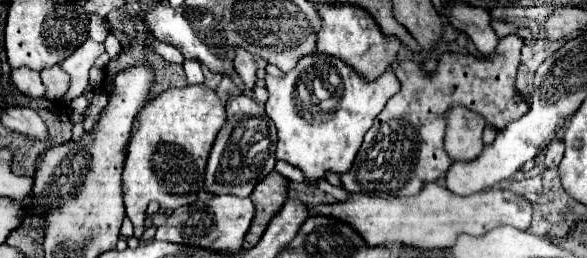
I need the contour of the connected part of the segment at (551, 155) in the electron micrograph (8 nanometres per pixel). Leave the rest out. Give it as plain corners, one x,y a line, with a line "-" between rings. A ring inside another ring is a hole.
552,142
546,148
546,158
544,158
546,170
558,170
558,164
560,164
562,156
564,156
564,144
562,142

